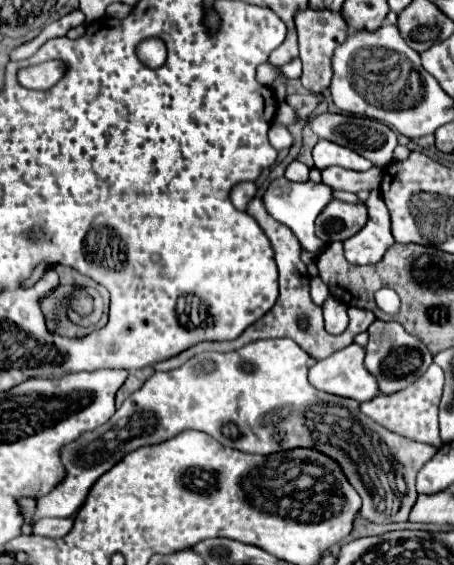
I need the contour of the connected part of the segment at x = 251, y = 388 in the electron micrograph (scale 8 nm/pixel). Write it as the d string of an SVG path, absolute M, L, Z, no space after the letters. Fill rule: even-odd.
M281 338L257 340L235 352L201 352L175 370L155 372L137 392L133 392L121 404L121 408L107 424L85 434L83 440L75 440L73 444L69 444L69 448L65 448L63 460L67 462L69 478L53 488L49 496L39 498L39 510L33 498L17 500L17 504L21 504L21 516L25 518L25 524L29 524L33 534L37 536L65 536L73 526L73 518L69 516L73 516L73 512L81 508L87 492L99 476L103 476L135 448L165 442L183 430L207 432L223 446L249 454L273 454L297 446L317 448L327 456L333 456L341 464L345 476L363 498L361 516L371 522L381 522L381 512L375 508L371 492L365 488L361 476L357 474L355 462L343 448L329 442L335 438L335 420L341 418L349 418L353 420L353 424L369 428L373 434L377 434L379 440L387 446L389 454L395 456L395 460L403 466L407 494L395 520L407 520L409 508L413 506L413 500L417 496L415 476L419 468L433 458L437 448L413 442L405 436L389 432L387 428L381 428L379 424L373 424L373 420L359 412L359 402L351 398L333 396L313 388L307 380L307 370L313 364L315 360L305 354L293 340ZM277 434L279 438L275 438ZM35 510L41 520L35 518Z

